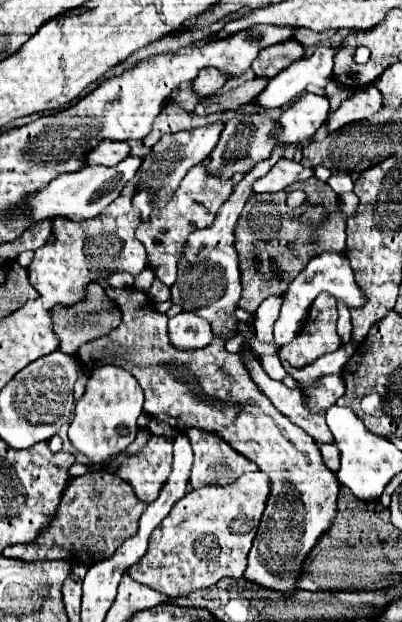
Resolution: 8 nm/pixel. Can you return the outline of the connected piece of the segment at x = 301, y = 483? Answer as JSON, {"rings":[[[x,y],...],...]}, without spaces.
{"rings":[[[125,287],[107,289],[107,295],[121,307],[123,321],[109,335],[83,345],[77,353],[79,361],[89,371],[99,365],[119,365],[127,369],[145,391],[145,413],[165,421],[177,431],[195,427],[221,437],[271,477],[271,497],[249,551],[243,577],[283,595],[299,591],[297,581],[303,573],[303,561],[321,535],[331,529],[337,513],[339,481],[335,473],[325,467],[319,445],[311,441],[303,429],[287,421],[287,417],[255,389],[255,383],[247,377],[247,369],[239,363],[239,353],[225,351],[223,339],[215,337],[203,349],[181,351],[169,339],[169,317],[155,309],[147,293]]]}

